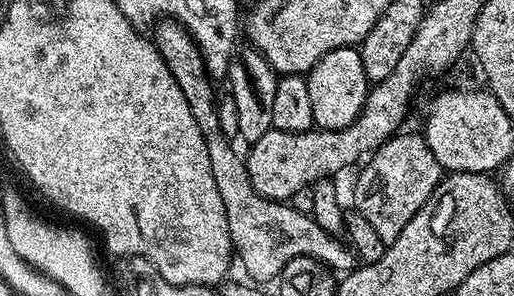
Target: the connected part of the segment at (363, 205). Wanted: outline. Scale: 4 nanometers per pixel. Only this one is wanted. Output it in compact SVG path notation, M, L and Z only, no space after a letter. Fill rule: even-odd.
M421 134L392 136L384 145L380 145L373 155L361 164L362 172L354 183L353 206L374 226L380 241L390 244L400 237L400 229L416 217L416 213L432 197L436 185L444 177L440 161L428 149Z

